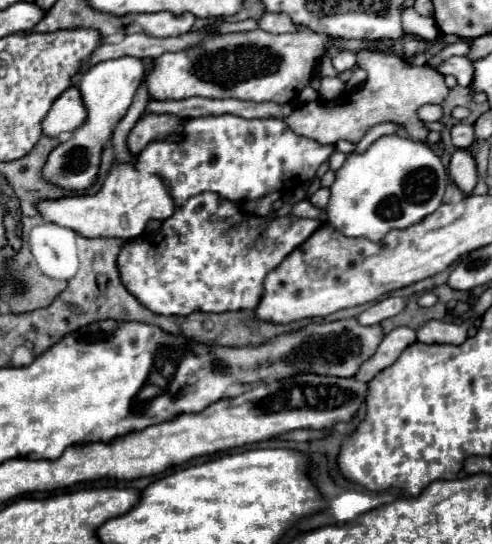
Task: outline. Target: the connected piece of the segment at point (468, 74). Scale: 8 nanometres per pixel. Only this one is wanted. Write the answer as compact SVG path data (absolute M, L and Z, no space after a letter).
M449 57L437 65L437 71L443 75L447 75L447 73L455 75L461 87L469 87L471 77L473 77L473 69L471 69L467 57Z

